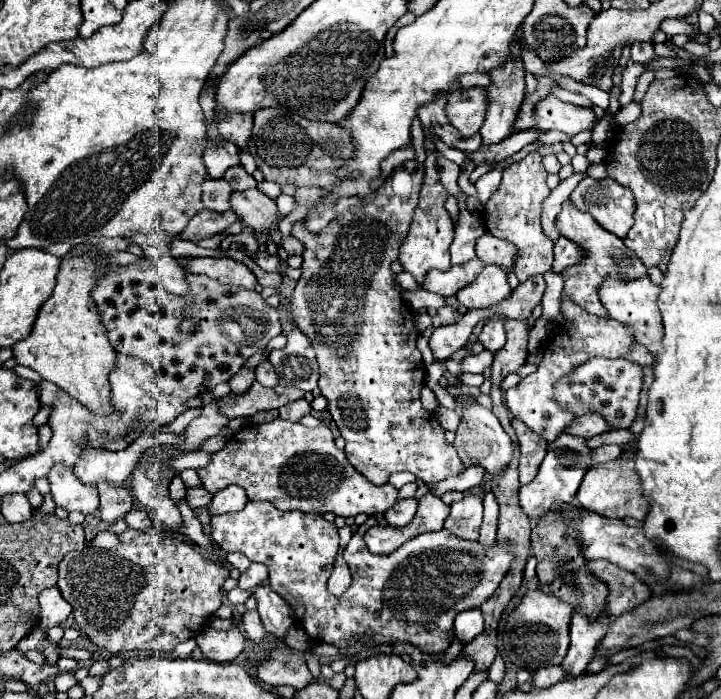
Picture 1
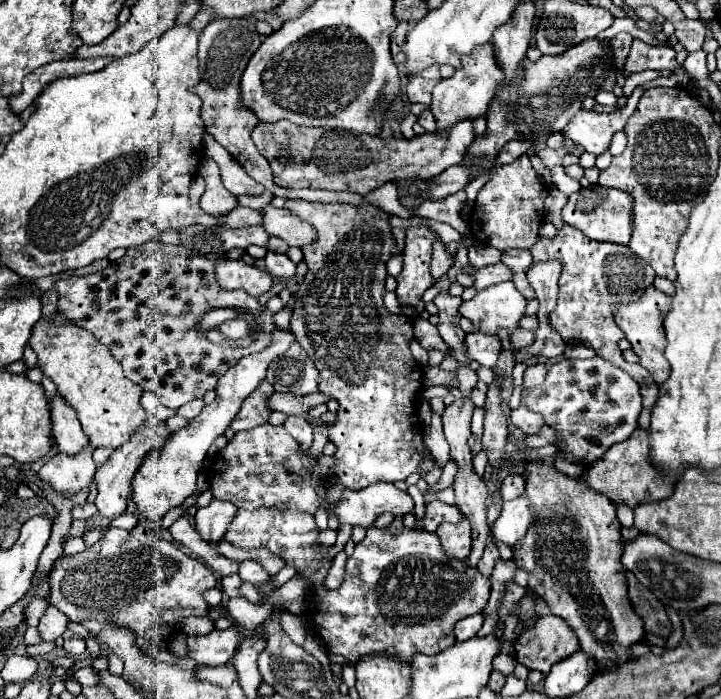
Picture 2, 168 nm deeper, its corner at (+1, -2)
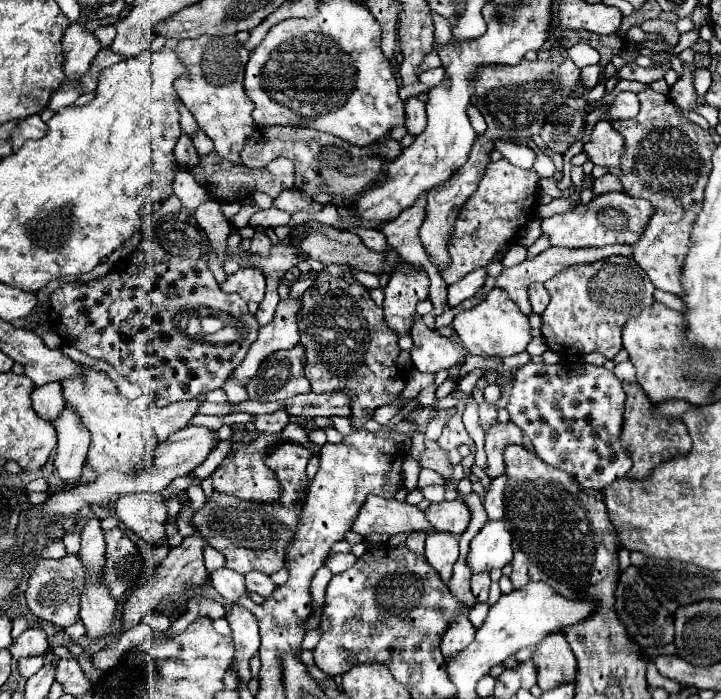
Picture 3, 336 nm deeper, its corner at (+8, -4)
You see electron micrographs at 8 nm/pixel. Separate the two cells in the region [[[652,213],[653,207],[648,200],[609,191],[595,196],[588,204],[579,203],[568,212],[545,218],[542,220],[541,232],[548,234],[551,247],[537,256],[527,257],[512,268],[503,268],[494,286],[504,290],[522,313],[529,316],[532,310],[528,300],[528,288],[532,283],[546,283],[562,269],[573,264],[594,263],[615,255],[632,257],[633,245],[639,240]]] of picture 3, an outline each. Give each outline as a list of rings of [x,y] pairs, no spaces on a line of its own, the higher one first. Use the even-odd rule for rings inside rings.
[[[606,192],[588,204],[576,204],[572,210],[542,220],[542,233],[550,237],[551,247],[600,248],[608,245],[634,245],[639,240],[653,207],[648,200],[632,198],[622,192]]]
[[[608,245],[600,248],[586,247],[586,248],[564,248],[564,247],[549,247],[543,250],[541,254],[533,257],[527,257],[520,264],[512,266],[512,268],[503,268],[500,275],[496,278],[494,284],[495,288],[500,288],[508,294],[508,297],[512,301],[516,302],[516,305],[525,316],[531,314],[531,304],[528,300],[528,288],[532,283],[541,282],[546,283],[554,275],[561,272],[566,267],[573,266],[573,264],[589,264],[594,263],[597,260],[609,259],[609,257],[620,255],[621,257],[632,257],[633,245]]]

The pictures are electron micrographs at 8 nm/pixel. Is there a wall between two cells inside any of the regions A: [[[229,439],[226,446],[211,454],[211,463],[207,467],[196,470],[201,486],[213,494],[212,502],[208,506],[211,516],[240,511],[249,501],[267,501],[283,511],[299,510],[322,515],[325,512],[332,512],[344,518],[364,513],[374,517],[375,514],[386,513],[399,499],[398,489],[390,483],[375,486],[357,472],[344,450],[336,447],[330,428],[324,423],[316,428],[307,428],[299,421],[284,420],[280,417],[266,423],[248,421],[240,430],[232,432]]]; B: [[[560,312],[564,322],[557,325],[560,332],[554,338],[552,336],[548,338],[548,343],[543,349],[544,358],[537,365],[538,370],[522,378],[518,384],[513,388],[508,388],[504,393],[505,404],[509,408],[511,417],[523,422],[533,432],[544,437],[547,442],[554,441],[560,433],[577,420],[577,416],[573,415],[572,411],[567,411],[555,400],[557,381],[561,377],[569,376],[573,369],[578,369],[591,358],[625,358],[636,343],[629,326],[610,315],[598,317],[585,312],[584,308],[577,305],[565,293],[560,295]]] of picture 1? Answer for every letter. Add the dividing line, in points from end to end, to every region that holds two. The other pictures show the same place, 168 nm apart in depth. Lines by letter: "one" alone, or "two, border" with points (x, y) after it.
A: two, border (213, 495), (219, 489), (235, 483), (245, 491), (248, 501)
B: one

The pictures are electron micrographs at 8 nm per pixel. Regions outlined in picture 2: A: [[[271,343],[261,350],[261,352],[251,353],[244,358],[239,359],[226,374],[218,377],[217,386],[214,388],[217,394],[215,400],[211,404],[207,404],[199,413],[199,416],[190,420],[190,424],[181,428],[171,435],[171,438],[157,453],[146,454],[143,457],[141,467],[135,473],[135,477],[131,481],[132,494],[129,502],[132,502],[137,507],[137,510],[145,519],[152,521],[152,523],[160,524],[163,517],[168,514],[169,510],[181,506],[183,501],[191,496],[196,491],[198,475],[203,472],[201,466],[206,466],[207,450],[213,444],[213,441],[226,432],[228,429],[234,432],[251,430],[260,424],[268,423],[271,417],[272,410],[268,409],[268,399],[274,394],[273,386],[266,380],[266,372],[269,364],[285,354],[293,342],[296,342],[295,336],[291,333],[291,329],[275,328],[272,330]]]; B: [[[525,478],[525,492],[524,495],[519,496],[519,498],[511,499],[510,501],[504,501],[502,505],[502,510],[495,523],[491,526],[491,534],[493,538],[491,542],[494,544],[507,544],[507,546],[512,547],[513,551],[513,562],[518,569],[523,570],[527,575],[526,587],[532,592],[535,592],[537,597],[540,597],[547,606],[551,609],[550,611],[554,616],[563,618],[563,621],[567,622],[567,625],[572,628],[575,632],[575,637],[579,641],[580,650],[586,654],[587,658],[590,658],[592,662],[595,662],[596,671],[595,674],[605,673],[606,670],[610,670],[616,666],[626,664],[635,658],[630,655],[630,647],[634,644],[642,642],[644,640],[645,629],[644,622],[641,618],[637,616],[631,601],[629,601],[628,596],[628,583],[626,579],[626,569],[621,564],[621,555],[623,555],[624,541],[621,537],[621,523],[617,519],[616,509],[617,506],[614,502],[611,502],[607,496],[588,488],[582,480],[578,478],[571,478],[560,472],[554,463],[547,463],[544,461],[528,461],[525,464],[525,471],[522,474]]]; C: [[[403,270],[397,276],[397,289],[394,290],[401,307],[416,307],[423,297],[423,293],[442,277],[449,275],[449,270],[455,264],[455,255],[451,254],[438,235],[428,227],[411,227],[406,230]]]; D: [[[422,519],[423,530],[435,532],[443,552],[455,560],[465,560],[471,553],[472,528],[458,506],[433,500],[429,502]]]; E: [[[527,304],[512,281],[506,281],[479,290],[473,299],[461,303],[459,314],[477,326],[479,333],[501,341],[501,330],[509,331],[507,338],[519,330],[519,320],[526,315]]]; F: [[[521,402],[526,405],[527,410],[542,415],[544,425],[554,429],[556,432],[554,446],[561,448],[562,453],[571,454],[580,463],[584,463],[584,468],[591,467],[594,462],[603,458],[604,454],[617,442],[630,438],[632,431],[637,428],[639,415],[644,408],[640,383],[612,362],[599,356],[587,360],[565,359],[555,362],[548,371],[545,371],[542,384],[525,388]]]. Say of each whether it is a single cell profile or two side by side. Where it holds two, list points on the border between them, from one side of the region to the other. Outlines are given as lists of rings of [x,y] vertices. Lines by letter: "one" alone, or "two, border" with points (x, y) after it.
A: two, border (265, 378), (242, 402), (229, 424), (230, 428)
B: two, border (525, 494), (530, 512), (533, 515), (532, 522), (522, 538), (512, 547)
C: two, border (438, 240), (433, 243), (429, 262), (429, 273), (434, 284)
D: two, border (464, 519), (456, 522), (445, 521), (435, 531)
E: one
F: one

